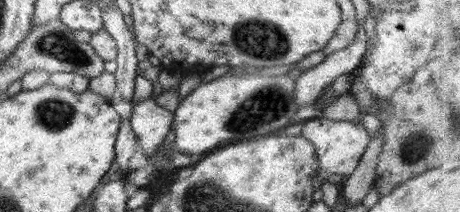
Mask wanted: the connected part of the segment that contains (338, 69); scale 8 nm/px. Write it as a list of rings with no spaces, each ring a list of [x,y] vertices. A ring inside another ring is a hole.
[[[359,29],[355,39],[345,49],[326,55],[325,61],[311,69],[306,69],[295,80],[295,103],[300,108],[317,104],[323,89],[331,86],[337,77],[353,73],[359,66],[361,57],[366,55],[369,39],[363,29]]]

